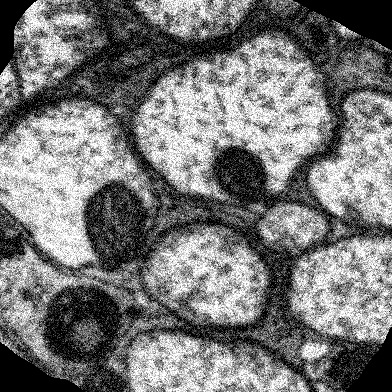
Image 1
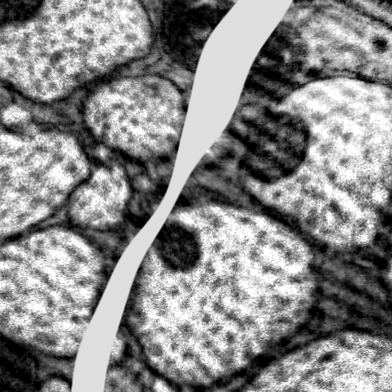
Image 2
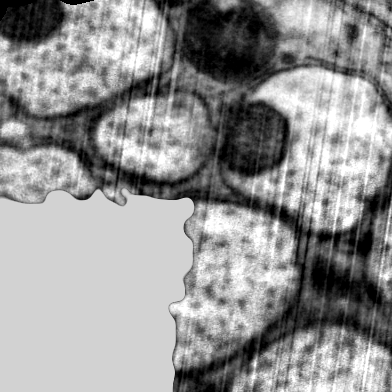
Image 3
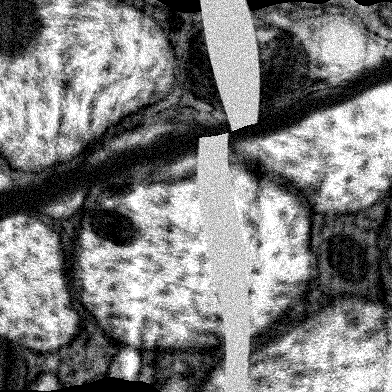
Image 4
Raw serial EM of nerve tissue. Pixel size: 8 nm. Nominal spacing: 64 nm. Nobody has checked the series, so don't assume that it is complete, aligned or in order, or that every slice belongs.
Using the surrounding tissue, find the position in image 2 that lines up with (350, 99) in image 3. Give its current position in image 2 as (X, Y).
(368, 103)

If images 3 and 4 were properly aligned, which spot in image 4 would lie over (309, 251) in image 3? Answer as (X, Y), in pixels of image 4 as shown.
(324, 231)

